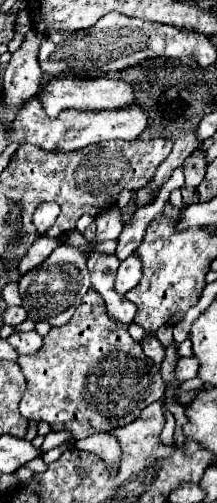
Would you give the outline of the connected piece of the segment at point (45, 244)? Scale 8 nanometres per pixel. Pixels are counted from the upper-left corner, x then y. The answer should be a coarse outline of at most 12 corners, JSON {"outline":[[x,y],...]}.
{"outline":[[39,237],[19,263],[19,275],[41,265],[59,239]]}

